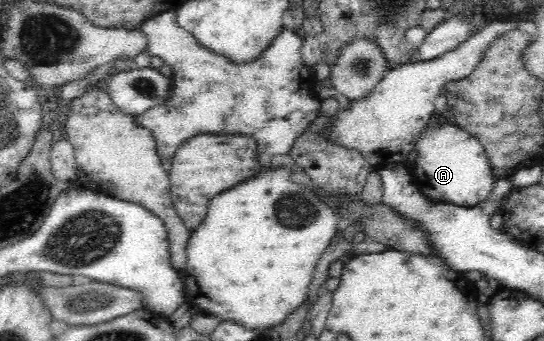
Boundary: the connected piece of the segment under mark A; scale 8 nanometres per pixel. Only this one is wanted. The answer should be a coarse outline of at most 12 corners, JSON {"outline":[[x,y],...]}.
{"outline":[[468,130],[420,134],[412,180],[434,202],[490,196],[485,148]]}

